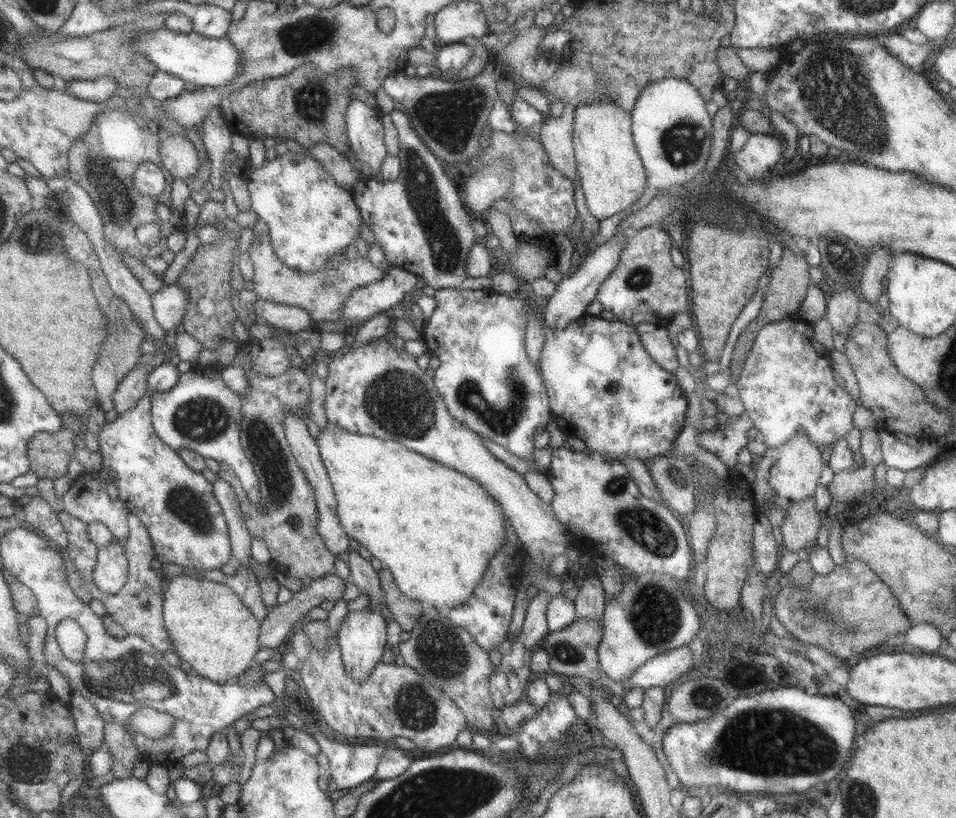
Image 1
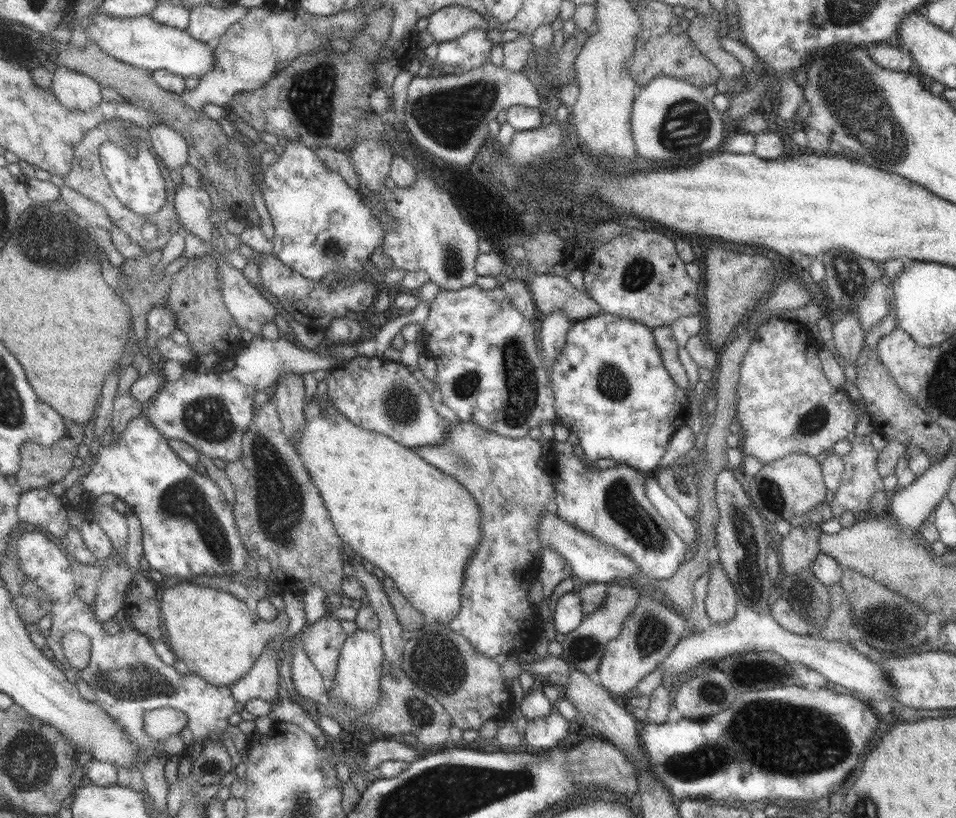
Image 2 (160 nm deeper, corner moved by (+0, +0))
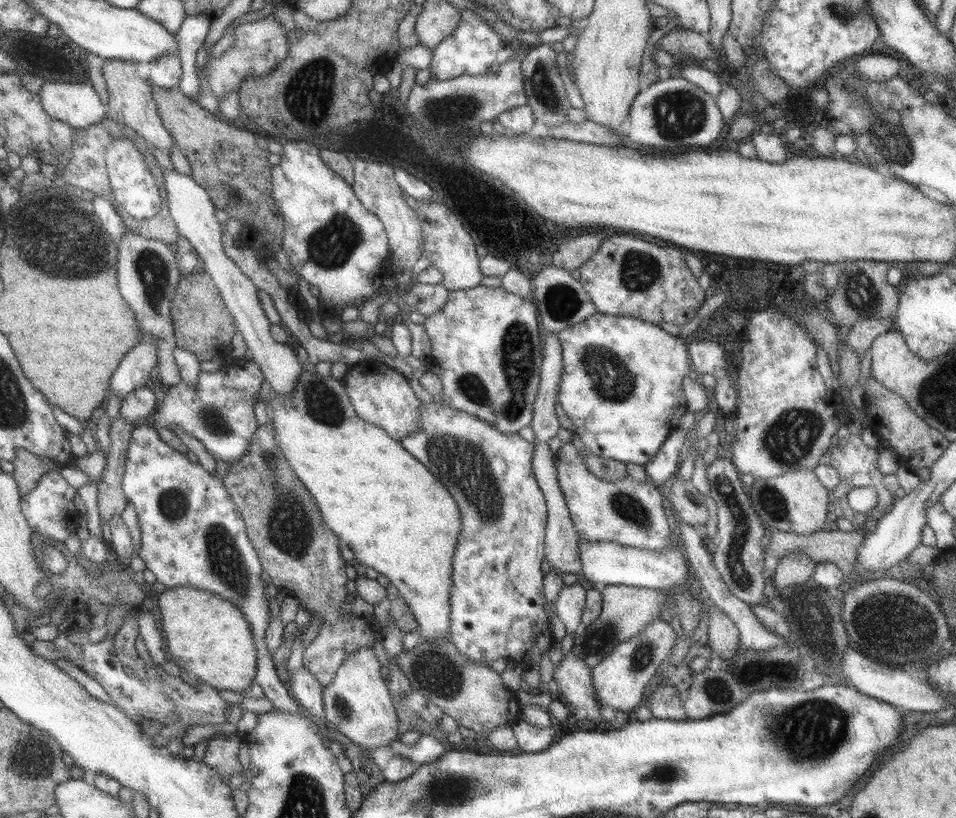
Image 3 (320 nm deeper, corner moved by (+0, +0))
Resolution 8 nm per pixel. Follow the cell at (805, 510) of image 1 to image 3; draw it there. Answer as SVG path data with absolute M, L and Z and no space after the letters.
M792 552L779 558L774 573L770 575L777 594L785 588L807 582L815 567L816 563L800 552Z

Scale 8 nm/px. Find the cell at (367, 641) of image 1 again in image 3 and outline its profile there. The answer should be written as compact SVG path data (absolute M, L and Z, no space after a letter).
M360 648L347 655L329 685L322 687L322 724L339 731L366 754L379 746L395 743L397 718L388 686L381 678L381 666L371 648Z

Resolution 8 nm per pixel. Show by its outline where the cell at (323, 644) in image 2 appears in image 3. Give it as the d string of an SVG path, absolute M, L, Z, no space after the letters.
M270 420L267 425L256 427L246 455L233 470L237 474L225 474L222 484L242 516L261 569L278 590L292 594L302 608L321 618L319 631L302 652L302 666L322 687L327 686L348 654L360 648L373 649L379 638L378 630L369 625L368 619L351 612L345 588L347 563L339 554L341 541L323 524L315 502L285 461Z

